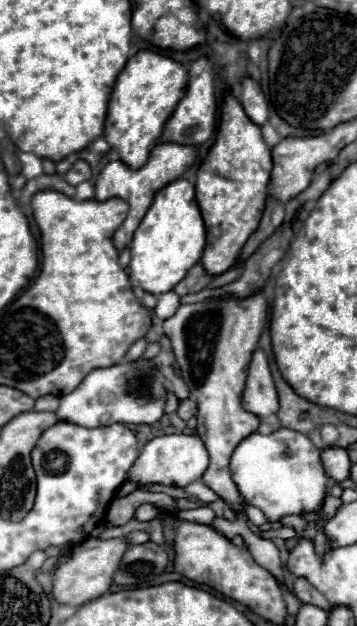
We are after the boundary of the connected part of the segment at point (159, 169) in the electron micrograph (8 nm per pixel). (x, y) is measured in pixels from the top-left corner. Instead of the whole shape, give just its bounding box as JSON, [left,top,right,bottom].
[96,142,196,250]

